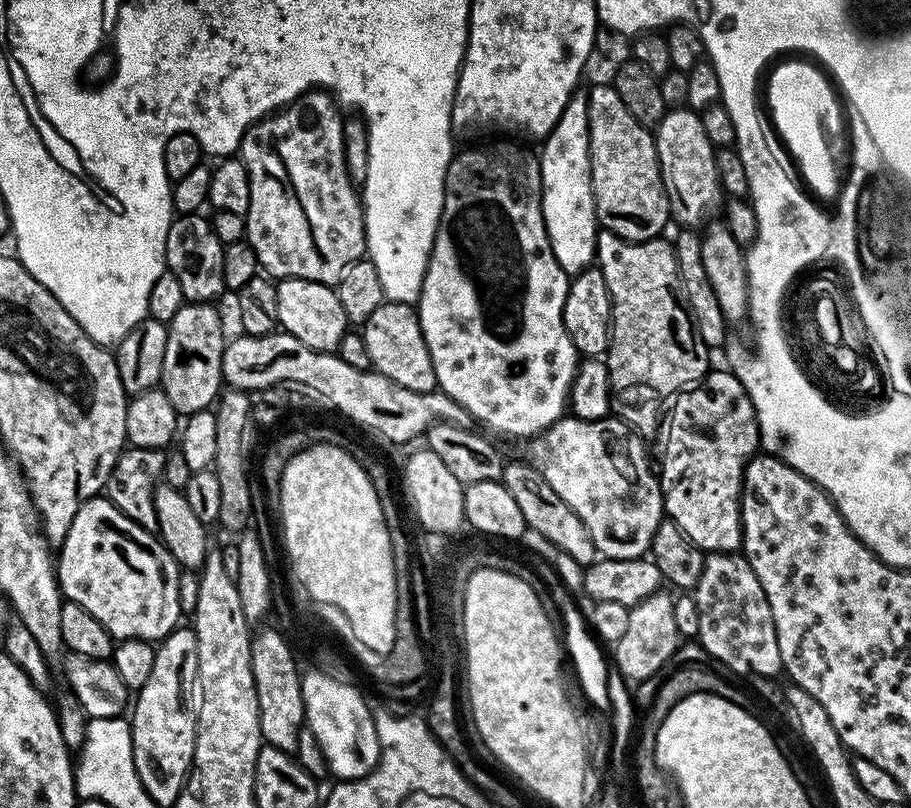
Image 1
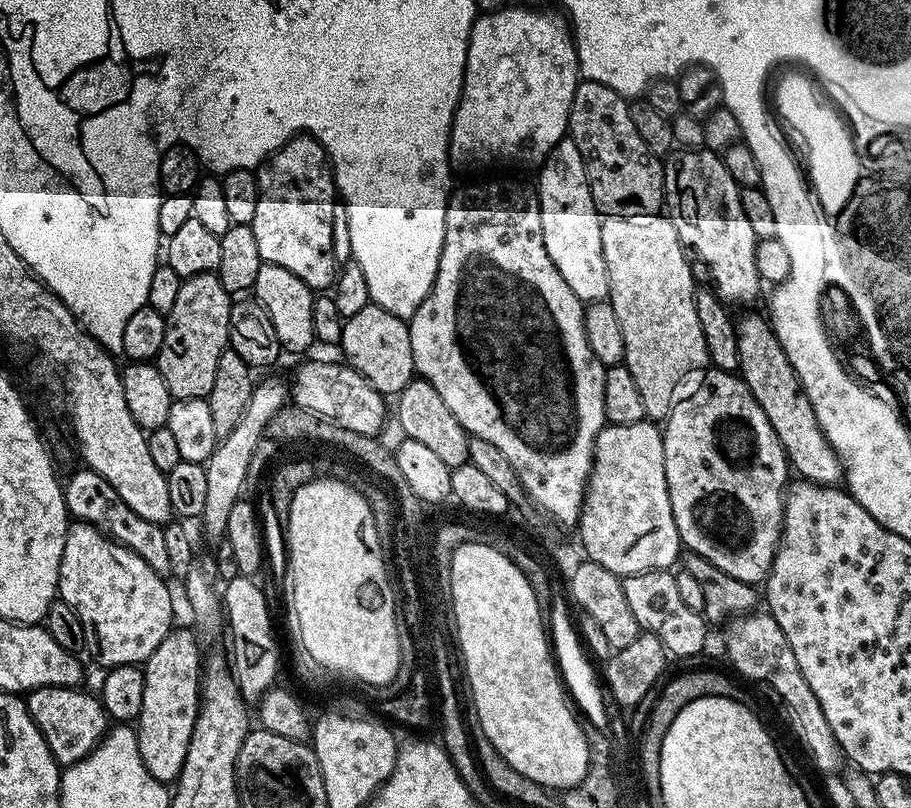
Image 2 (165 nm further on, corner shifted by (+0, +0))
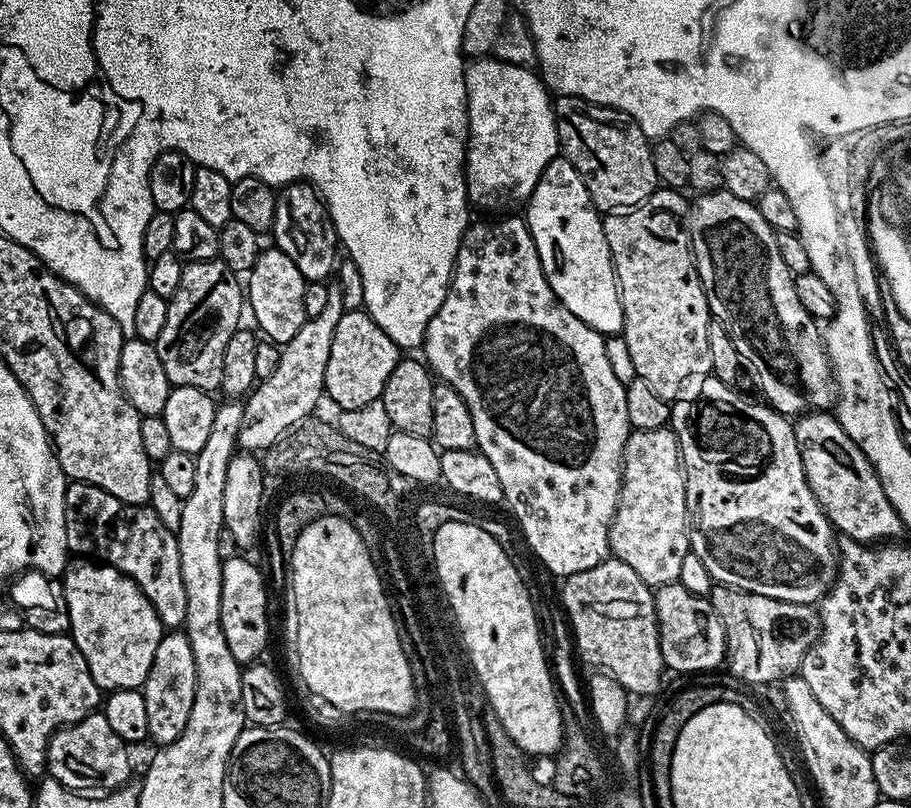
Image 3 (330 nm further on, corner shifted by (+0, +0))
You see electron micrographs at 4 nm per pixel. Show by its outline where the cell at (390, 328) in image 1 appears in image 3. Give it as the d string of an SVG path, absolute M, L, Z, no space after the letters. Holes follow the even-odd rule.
M367 311L345 312L338 322L330 347L329 361L326 364L324 390L327 399L337 404L337 409L358 410L368 402L381 399L384 387L394 370L394 366L402 359L401 349L374 322Z

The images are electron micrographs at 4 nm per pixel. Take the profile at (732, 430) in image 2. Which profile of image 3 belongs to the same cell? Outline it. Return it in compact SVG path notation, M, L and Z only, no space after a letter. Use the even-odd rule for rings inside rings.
M709 375L706 382L698 385L698 391L700 391L700 394L696 400L680 398L672 404L672 419L670 421L671 430L680 443L680 463L684 466L690 550L694 554L698 554L698 558L702 558L706 570L710 570L716 584L741 588L747 592L762 594L766 598L774 598L791 604L815 605L832 589L832 584L836 581L838 536L806 482L806 470L802 470L802 454L798 450L793 421L759 399L757 399L758 401L747 400L742 393L736 392L740 390L737 390L731 384L722 383L717 376Z

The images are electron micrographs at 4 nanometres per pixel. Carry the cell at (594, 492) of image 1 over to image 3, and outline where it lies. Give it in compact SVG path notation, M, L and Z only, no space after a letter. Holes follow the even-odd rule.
M671 427L658 430L629 431L624 447L624 465L620 468L620 497L608 531L608 547L617 560L626 562L642 582L650 586L674 584L682 571L682 558L690 551L688 542L688 507L684 466L680 463L680 443Z

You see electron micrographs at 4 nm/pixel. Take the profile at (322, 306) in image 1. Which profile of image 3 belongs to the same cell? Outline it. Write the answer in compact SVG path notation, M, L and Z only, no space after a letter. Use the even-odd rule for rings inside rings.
M275 246L265 247L261 251L258 262L254 262L251 272L246 276L246 304L250 309L250 316L256 319L255 327L261 333L265 332L267 339L277 346L283 346L294 338L294 334L302 329L306 314L304 301L304 275L282 254L282 250Z

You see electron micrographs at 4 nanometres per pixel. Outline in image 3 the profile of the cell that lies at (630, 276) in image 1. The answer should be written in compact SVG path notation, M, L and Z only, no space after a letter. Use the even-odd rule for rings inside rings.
M660 186L657 187L655 192L651 192L639 206L627 210L620 210L615 214L608 214L603 217L606 242L610 246L612 265L616 271L616 285L620 287L620 305L622 306L622 314L624 315L624 331L622 335L626 338L626 346L630 346L630 358L634 362L634 370L639 379L644 380L658 393L658 398L669 402L675 401L679 397L680 393L678 392L683 388L684 382L693 380L693 382L699 385L708 380L712 371L712 363L710 362L710 342L708 341L710 313L708 311L704 287L702 286L700 275L696 269L696 261L692 255L690 233L686 227L690 204L687 199L684 201L684 195L685 193L683 191Z

